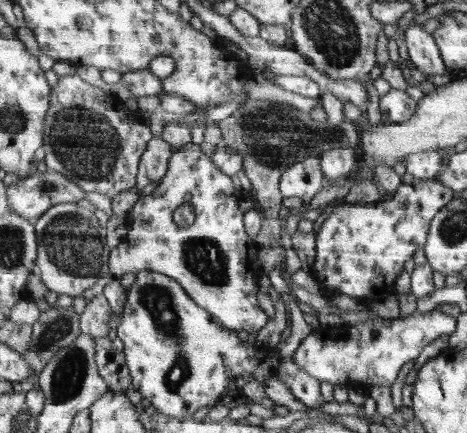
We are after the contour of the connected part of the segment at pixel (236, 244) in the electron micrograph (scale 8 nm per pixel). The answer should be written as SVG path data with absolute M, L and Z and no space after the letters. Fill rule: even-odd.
M188 143L188 145L182 145L180 149L175 151L172 154L172 159L169 163L169 169L164 178L157 184L152 193L145 196L140 196L134 207L132 208L131 214L132 218L130 219L131 227L128 230L126 237L120 242L116 247L112 249L112 260L110 261L110 267L112 267L112 276L117 281L122 281L122 277L126 273L132 273L135 275L140 274L141 272L155 272L160 273L172 278L175 278L176 281L180 283L187 291L188 295L192 297L192 300L203 309L206 309L208 313L214 315L223 327L228 329L234 329L234 331L259 331L264 328L270 321L268 315L260 309L260 303L258 303L258 279L262 276L263 270L259 264L258 251L254 246L254 242L249 239L248 233L246 232L246 223L245 223L245 214L240 212L240 201L245 197L245 192L236 189L230 175L224 173L214 161L210 160L210 155L202 153L200 151L200 146L198 144ZM184 203L189 203L195 214L195 221L191 226L188 227L178 227L176 221L174 221L174 213L180 205Z

